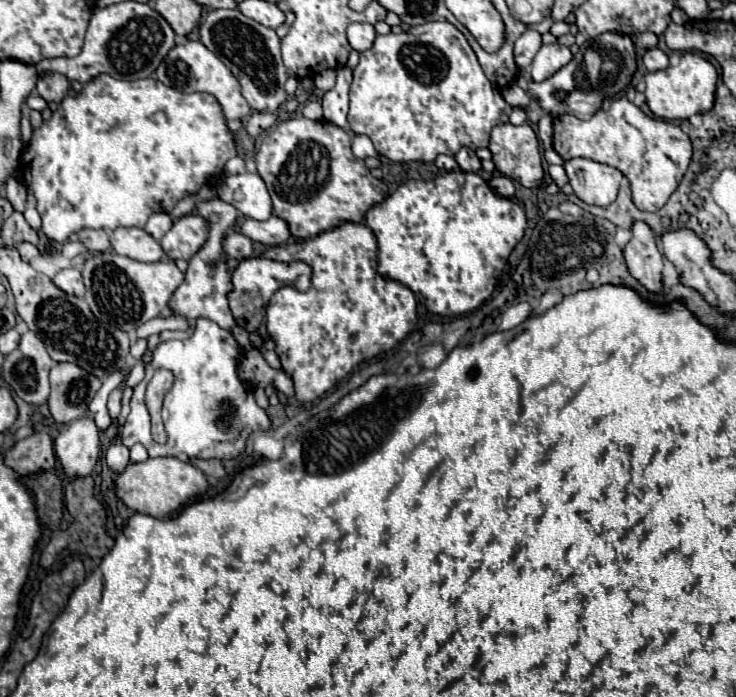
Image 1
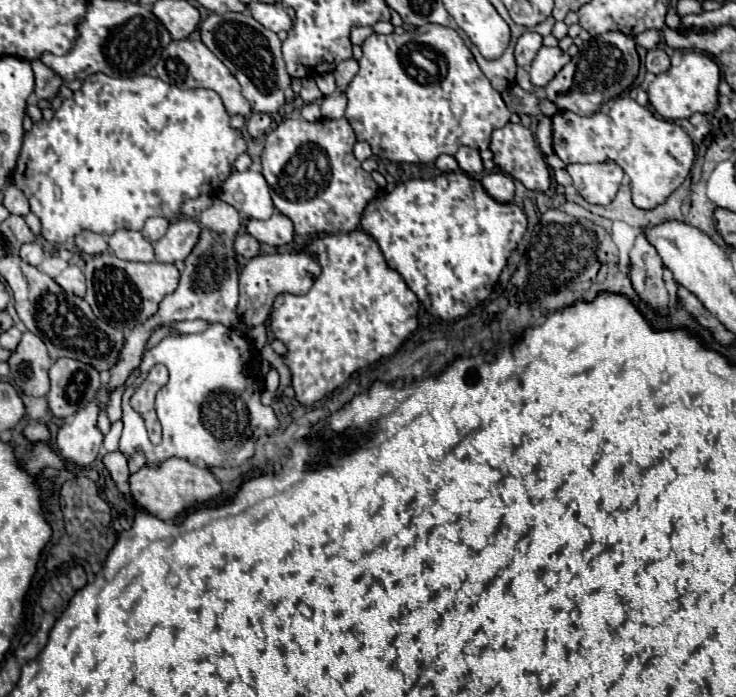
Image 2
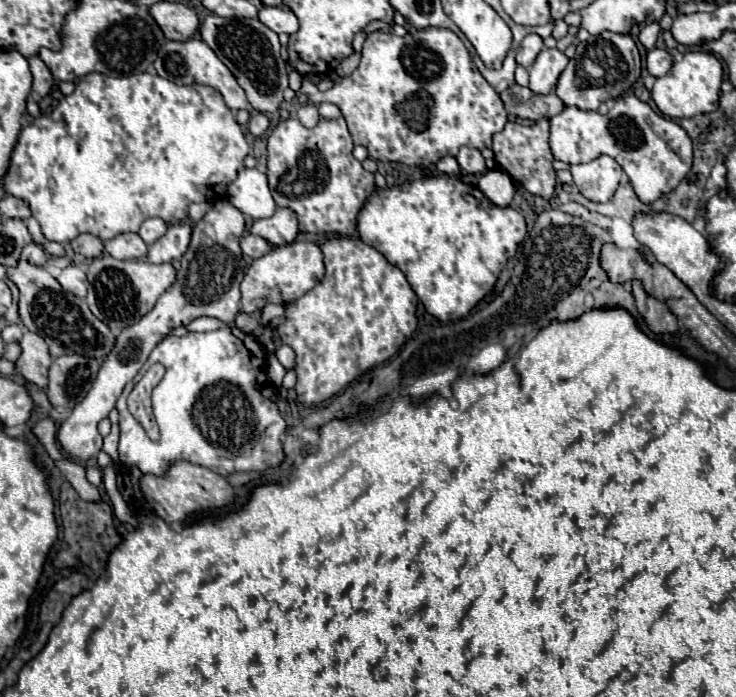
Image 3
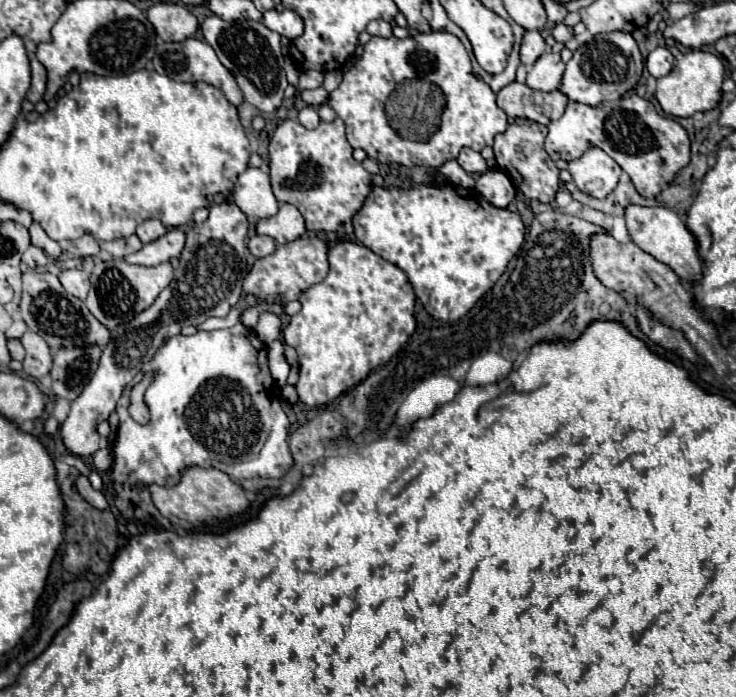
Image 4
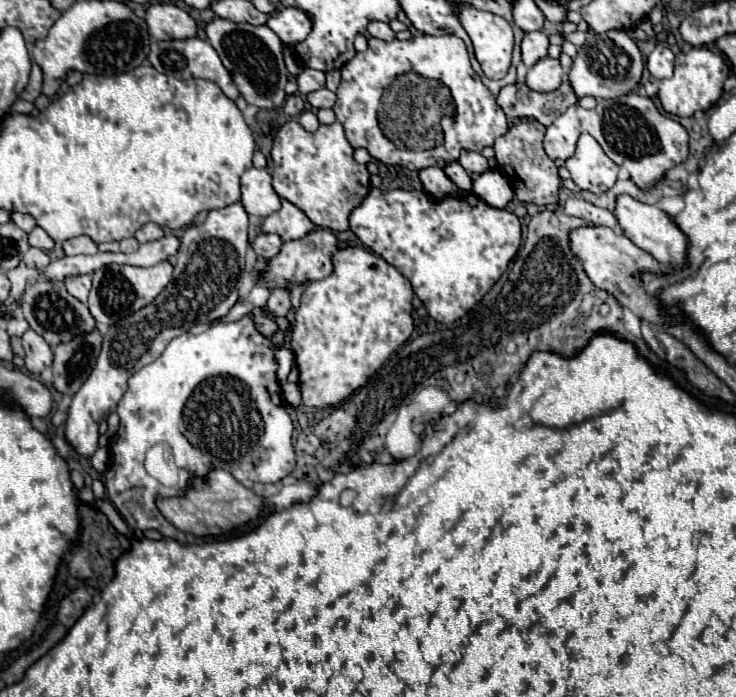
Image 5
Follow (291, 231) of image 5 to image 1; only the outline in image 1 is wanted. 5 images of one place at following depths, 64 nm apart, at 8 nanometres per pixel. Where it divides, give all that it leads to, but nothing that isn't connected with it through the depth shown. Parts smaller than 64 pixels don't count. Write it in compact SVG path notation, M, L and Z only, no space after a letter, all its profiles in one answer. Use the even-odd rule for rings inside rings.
M272 214L264 222L246 218L240 230L242 230L244 236L248 236L254 242L260 242L264 246L282 246L282 244L286 244L290 240L288 224L282 218L278 218L276 214Z

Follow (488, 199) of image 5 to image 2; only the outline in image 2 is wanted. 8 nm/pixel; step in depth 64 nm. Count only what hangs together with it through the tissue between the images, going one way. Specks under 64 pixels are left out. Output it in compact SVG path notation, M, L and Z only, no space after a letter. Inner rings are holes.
M490 172L490 174L484 174L480 182L482 182L484 190L486 190L496 202L502 202L502 204L512 202L515 187L514 180L512 180L508 174L504 174L504 172Z

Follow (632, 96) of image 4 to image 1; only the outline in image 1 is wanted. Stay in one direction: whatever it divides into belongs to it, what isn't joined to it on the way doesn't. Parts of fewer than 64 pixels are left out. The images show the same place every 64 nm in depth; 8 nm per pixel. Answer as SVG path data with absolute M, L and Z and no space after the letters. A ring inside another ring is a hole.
M628 98L612 100L608 112L598 110L590 120L580 120L572 114L556 116L554 150L564 160L588 158L616 166L630 180L632 200L636 208L648 212L656 212L666 204L692 160L690 138L680 130L680 126L660 118L650 118Z

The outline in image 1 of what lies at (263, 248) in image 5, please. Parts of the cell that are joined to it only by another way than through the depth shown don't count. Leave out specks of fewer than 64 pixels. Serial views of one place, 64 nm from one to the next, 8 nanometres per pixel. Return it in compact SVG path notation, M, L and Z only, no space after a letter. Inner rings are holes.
M230 232L226 238L224 238L224 252L228 258L250 258L254 254L254 242L240 234L240 232Z

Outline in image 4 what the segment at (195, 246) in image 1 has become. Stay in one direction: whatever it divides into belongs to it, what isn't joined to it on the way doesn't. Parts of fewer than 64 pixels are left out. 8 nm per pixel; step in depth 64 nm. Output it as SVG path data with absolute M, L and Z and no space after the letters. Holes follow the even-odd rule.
M172 228L162 238L144 244L142 250L128 254L122 260L130 264L140 264L140 266L156 266L156 264L168 262L170 258L178 258L182 248L184 248L184 232Z

